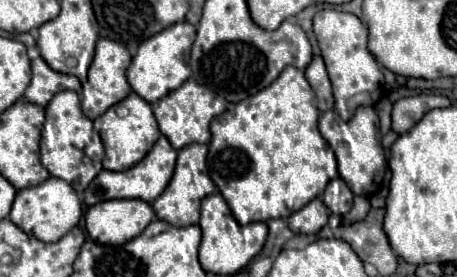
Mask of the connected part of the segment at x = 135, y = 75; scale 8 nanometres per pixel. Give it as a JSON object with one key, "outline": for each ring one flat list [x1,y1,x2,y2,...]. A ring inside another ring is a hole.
{"outline":[[178,22,164,28,160,34,154,34,146,42,140,44,132,64,128,68,128,82,136,94,140,94,146,102,158,102,168,92,180,88,190,78,190,48,196,38,196,28,188,22]]}

